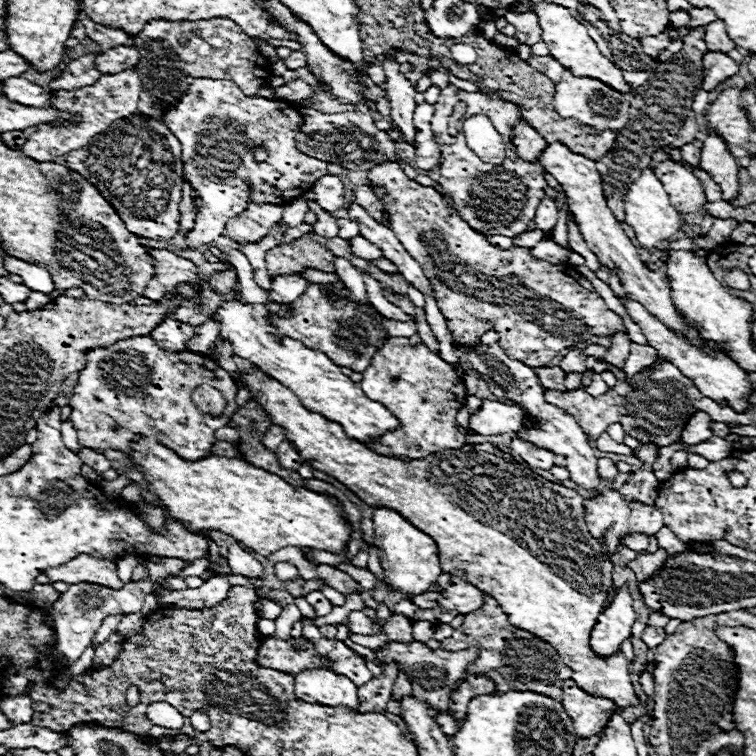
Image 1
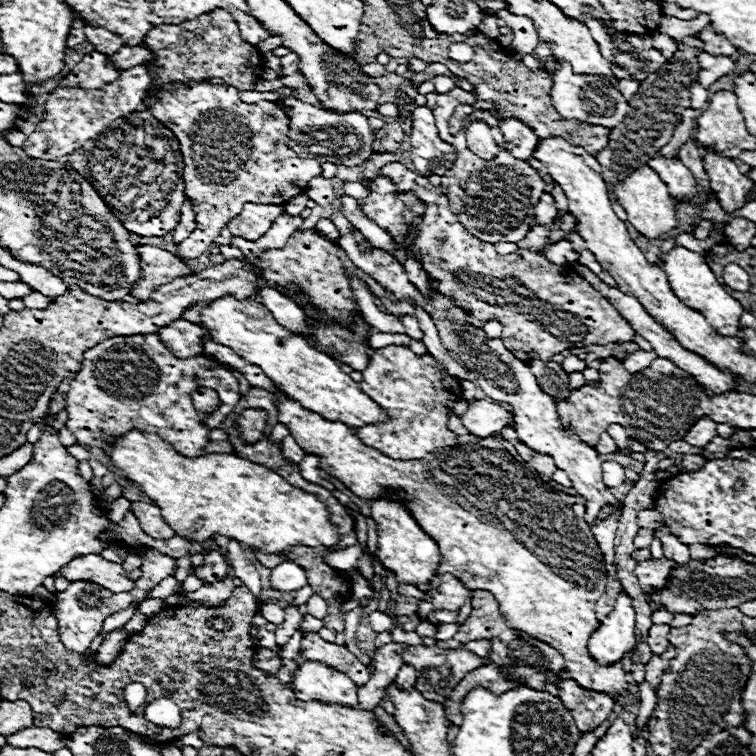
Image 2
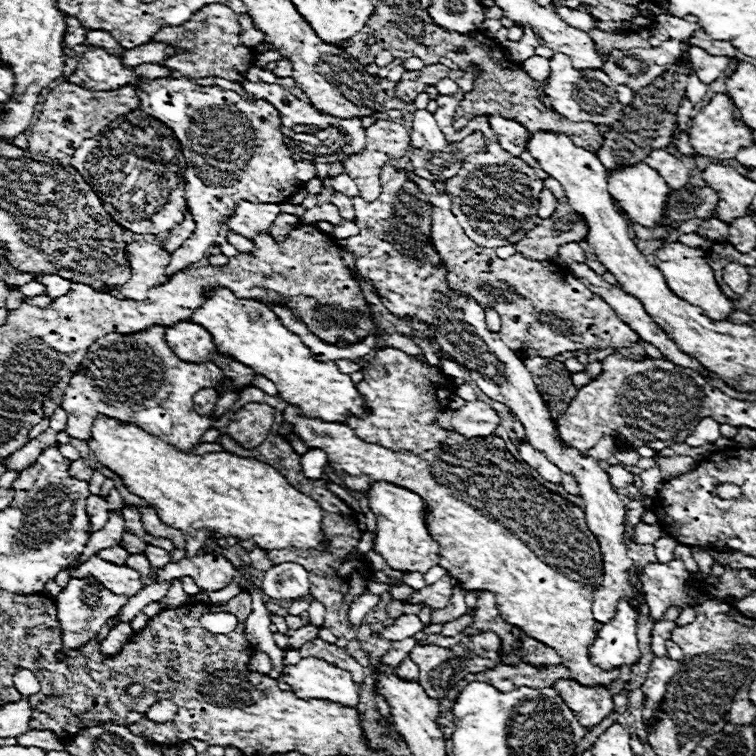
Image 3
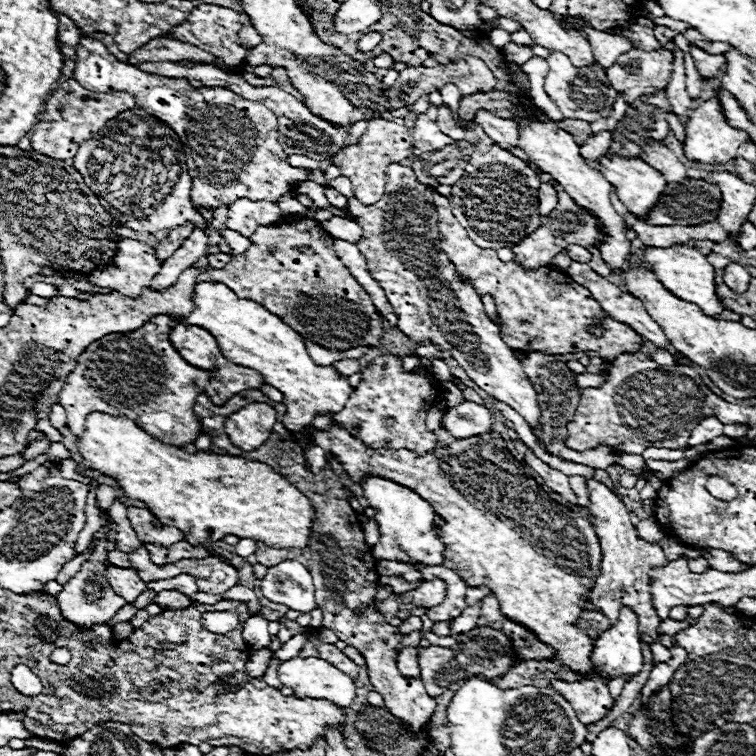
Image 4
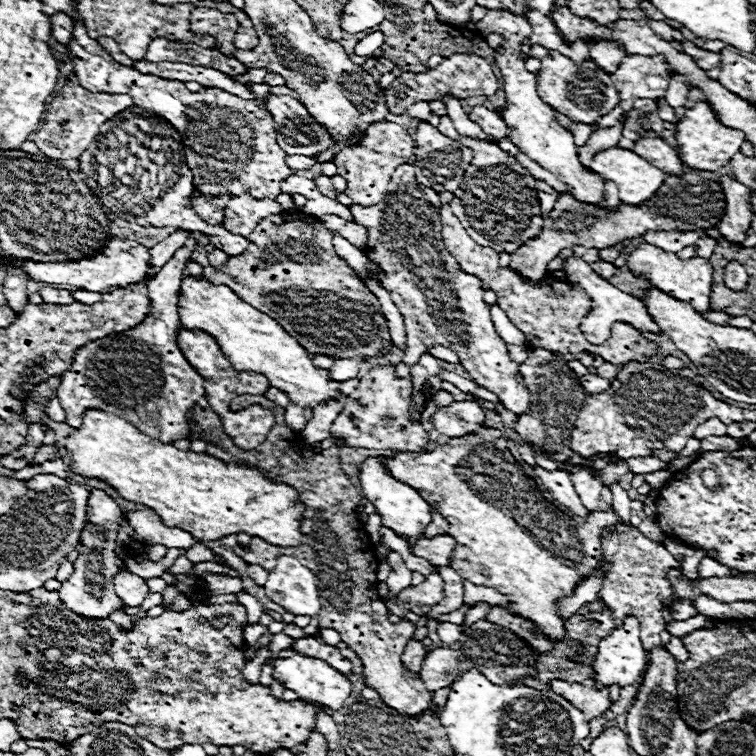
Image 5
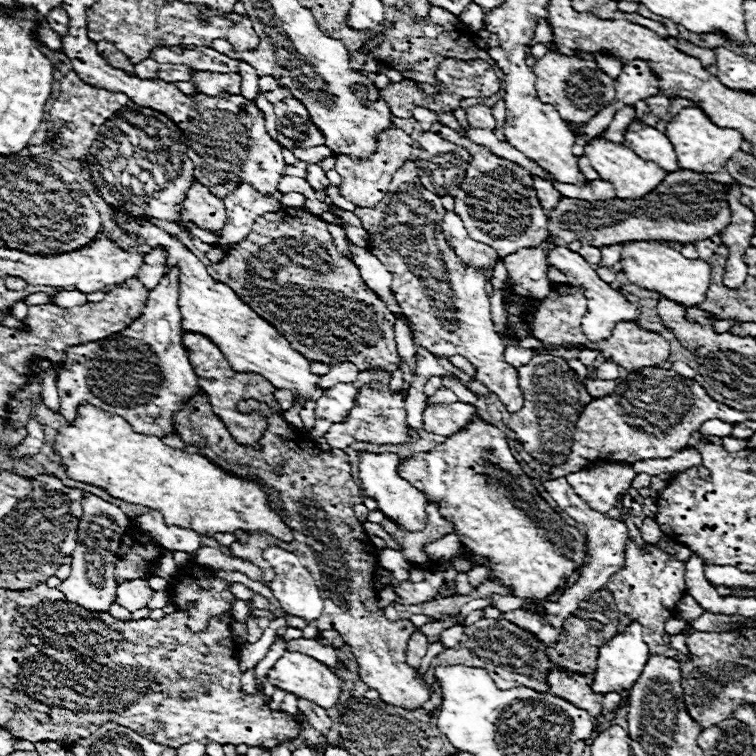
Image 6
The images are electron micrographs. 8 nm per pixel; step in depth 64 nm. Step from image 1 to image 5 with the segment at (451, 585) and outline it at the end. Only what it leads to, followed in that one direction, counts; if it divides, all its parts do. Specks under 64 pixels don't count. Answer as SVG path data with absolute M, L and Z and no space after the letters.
M432 572L426 576L426 580L420 586L408 586L402 590L402 606L412 608L412 606L434 606L444 598L442 590L442 578L438 572Z

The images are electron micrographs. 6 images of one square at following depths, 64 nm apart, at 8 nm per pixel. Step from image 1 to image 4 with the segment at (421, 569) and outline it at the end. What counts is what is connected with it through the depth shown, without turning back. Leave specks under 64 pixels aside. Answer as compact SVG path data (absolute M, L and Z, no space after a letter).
M370 476L362 482L364 496L368 506L376 510L376 522L380 530L380 540L372 548L372 556L378 560L394 560L402 564L424 564L424 566L440 566L444 556L444 544L436 538L432 524L434 524L434 508L420 498L414 490L404 488L392 480Z

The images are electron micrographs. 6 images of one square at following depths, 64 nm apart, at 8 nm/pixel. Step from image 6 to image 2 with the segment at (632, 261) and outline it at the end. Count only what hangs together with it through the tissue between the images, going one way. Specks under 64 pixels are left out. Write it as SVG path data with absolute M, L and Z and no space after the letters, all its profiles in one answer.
M674 246L666 256L664 256L664 264L662 270L668 276L670 288L672 292L688 306L694 308L696 312L702 312L702 316L706 316L706 320L710 322L710 326L720 334L720 336L744 336L742 326L740 326L740 316L744 312L742 304L738 300L734 300L732 296L728 296L728 292L724 290L722 284L718 284L718 280L714 278L712 270L708 268L706 260L702 254L686 250L682 246Z

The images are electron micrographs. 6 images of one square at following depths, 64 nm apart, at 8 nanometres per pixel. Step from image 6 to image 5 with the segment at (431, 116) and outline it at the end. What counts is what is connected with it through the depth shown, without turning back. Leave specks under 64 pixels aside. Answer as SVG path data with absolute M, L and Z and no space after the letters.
M416 102L407 109L407 115L412 118L418 118L418 120L426 120L430 114L430 106L428 102Z

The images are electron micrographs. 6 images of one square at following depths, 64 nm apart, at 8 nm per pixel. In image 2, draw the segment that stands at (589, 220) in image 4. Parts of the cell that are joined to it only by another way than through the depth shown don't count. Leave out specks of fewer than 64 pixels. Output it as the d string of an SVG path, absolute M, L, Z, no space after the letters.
M572 214L562 218L562 226L558 226L558 222L550 224L550 226L534 226L518 244L518 248L526 248L532 252L538 252L544 244L552 244L558 240L564 240L568 236L568 232L576 228L576 220L572 218Z

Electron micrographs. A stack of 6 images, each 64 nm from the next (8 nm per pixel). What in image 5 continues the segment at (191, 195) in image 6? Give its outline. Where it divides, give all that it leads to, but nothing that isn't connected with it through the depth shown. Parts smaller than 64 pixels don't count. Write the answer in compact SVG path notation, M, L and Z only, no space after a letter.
M194 192L192 194L192 198L194 198L194 210L196 210L196 214L204 220L204 222L208 222L208 224L222 224L222 218L224 218L224 214L222 214L222 210L220 208L216 208L214 204L212 204L212 200L208 200L208 198L200 198L202 194L198 194L198 192Z

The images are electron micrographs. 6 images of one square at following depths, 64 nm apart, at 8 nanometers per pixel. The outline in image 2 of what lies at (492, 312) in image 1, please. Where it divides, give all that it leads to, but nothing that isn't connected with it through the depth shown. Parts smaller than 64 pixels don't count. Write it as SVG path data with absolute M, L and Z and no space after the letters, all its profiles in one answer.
M400 162L384 164L378 170L378 176L390 178L392 184L398 188L398 192L402 192L402 194L412 192L424 204L424 216L414 220L416 232L408 232L404 238L404 244L408 248L412 248L414 254L418 254L422 258L422 268L428 272L430 280L438 288L438 292L442 292L444 296L450 296L460 308L466 308L466 312L470 316L468 326L472 326L472 328L484 328L484 324L488 320L496 318L502 324L502 342L506 344L506 348L510 348L510 352L514 352L514 356L518 356L518 360L522 360L526 364L530 364L532 360L546 362L552 356L556 356L568 348L582 348L582 346L606 344L606 342L632 342L632 338L634 338L632 326L616 312L616 308L598 290L594 290L590 284L586 284L586 280L582 276L578 276L578 272L574 272L572 266L568 266L568 270L566 270L566 266L556 266L556 264L548 262L546 258L542 258L530 250L522 250L522 248L518 248L516 252L506 254L506 256L498 254L494 250L494 244L486 244L486 242L474 238L464 228L464 224L458 222L456 214L452 214L452 210L450 210L448 198L444 196L444 192L440 188L432 186L428 182L428 178L410 172Z

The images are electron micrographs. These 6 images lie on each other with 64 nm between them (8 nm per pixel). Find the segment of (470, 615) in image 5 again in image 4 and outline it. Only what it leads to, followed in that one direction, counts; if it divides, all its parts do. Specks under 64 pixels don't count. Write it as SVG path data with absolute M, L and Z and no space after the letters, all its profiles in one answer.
M480 604L468 606L458 618L454 618L450 622L450 634L462 634L462 632L472 630L478 622L478 614L480 614Z

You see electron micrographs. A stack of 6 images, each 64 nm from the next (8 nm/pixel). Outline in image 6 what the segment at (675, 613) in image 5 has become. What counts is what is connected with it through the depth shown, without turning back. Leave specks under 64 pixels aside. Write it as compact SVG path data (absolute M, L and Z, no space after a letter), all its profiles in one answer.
M684 596L678 602L678 618L682 618L682 620L694 620L700 614L702 614L702 608L698 606L698 602L692 596Z

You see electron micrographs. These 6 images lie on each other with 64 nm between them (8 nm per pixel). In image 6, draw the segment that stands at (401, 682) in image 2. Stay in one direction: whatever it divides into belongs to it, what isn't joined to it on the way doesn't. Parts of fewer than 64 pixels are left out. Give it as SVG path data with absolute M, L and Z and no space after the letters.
M416 630L410 640L408 640L408 648L406 648L406 664L412 668L420 668L420 660L426 654L428 648L428 638L424 634L420 634L420 630Z

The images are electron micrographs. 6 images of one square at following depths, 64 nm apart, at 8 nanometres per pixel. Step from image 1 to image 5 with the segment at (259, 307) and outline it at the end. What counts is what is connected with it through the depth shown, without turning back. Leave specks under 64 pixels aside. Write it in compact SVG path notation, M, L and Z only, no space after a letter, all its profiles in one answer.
M194 260L188 262L182 278L182 296L180 296L180 324L184 328L198 328L214 336L222 354L230 360L236 370L252 370L264 374L270 386L286 392L290 396L290 404L286 406L284 424L300 432L306 426L306 408L316 408L322 400L334 400L338 396L336 380L330 380L330 370L316 368L310 360L310 354L294 336L290 336L278 320L266 316L254 306L240 300L228 286L212 284L208 280L192 280L190 274L202 274L202 266Z

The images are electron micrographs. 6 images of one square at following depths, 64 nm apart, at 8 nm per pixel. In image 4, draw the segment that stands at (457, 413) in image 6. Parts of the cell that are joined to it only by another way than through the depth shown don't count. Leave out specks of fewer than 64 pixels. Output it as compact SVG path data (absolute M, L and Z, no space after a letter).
M462 402L454 408L446 408L444 428L456 438L480 436L492 430L492 412L476 402Z

